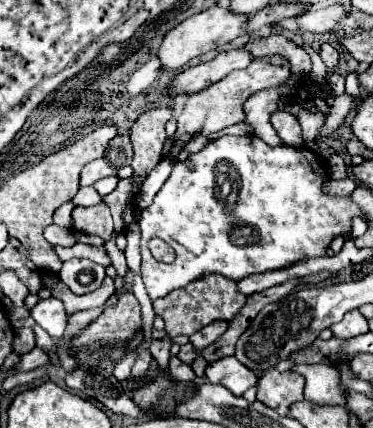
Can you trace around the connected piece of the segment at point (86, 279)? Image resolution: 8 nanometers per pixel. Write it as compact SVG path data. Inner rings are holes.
M69 259L63 263L59 279L77 295L91 293L101 287L105 279L105 267L89 259Z

